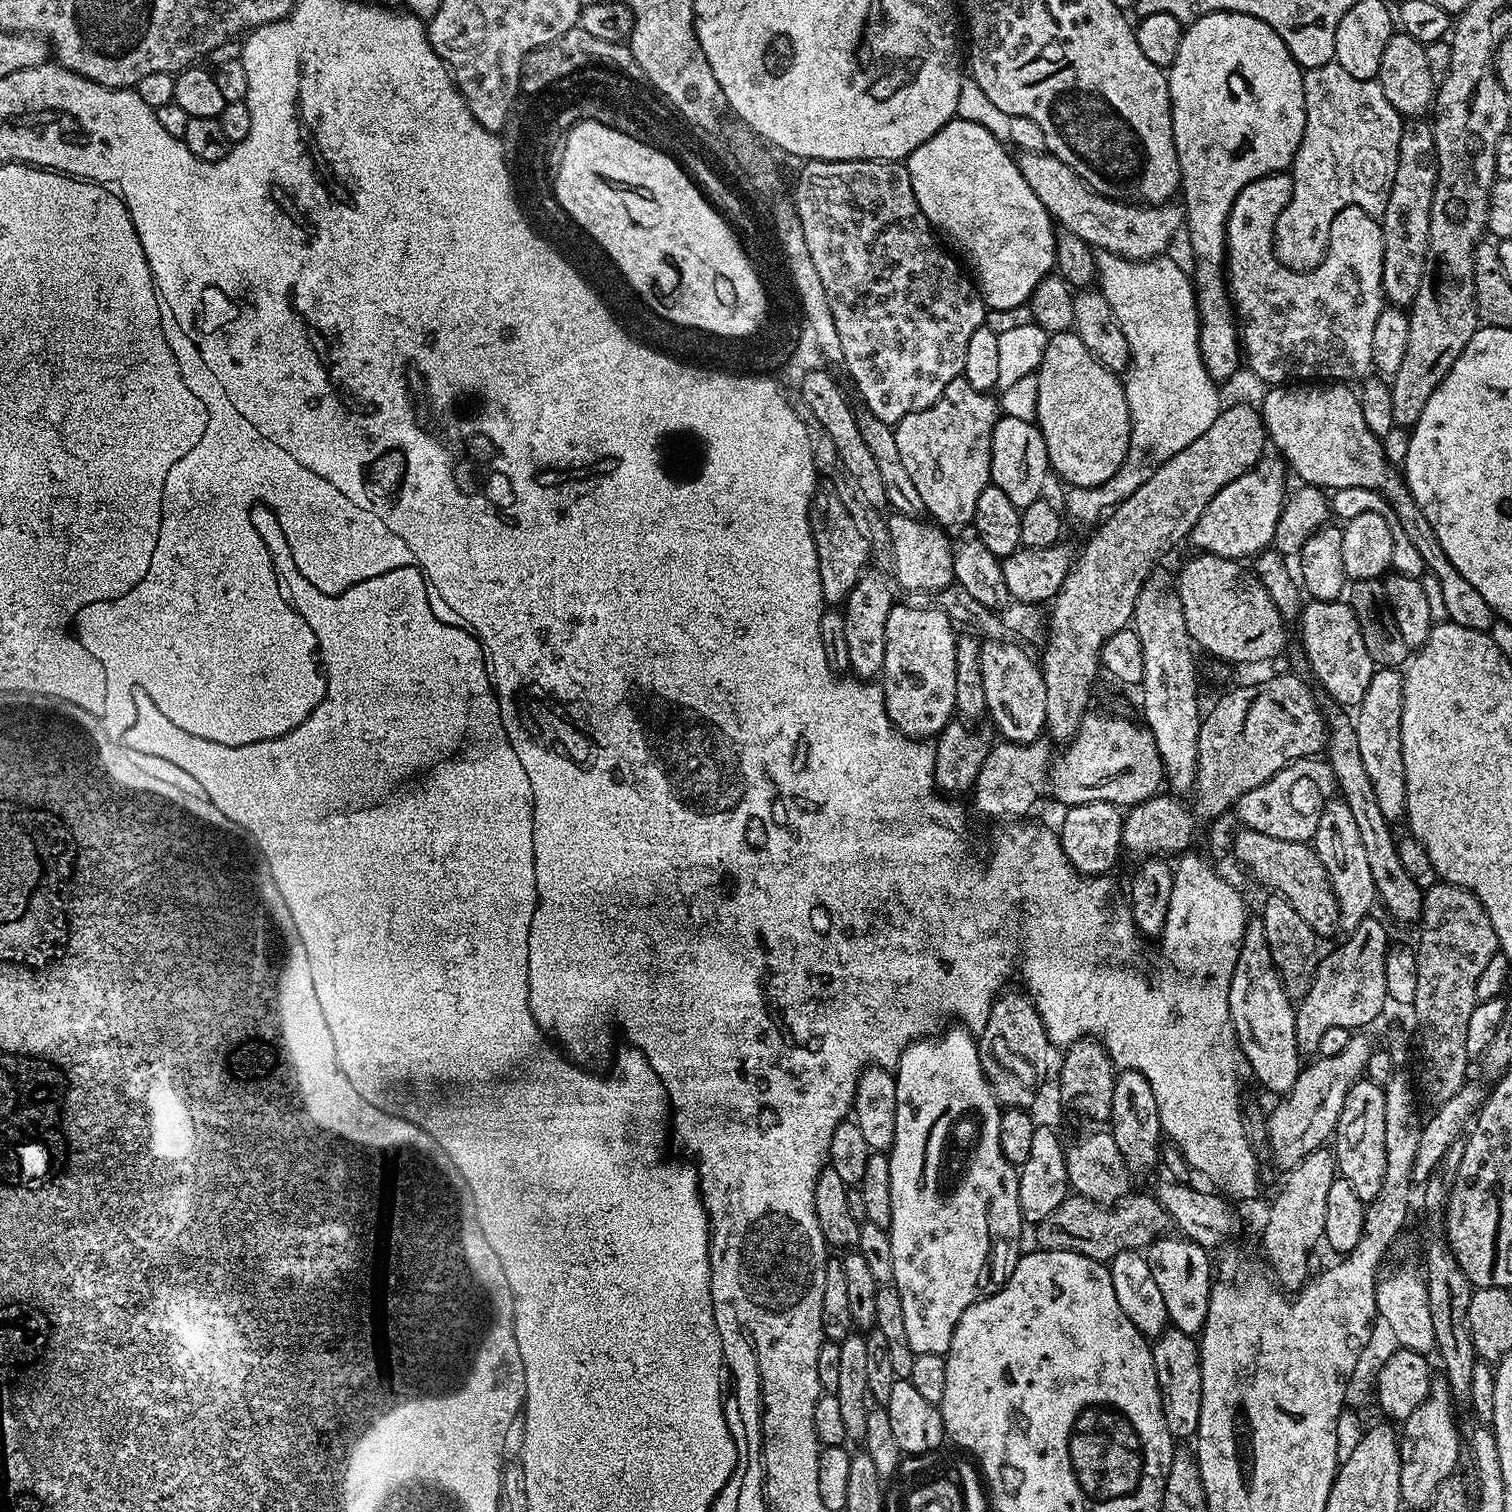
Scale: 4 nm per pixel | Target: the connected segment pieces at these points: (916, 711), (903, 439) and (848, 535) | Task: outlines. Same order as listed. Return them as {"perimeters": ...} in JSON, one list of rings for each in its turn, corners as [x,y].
{"perimeters":[[[[893,603],[890,618],[886,618],[882,687],[888,719],[903,736],[927,741],[939,736],[953,719],[957,639],[957,629],[938,607],[915,608],[912,604]]],[[[957,378],[929,408],[906,414],[894,426],[898,454],[922,497],[925,513],[952,534],[972,524],[978,498],[991,481],[991,434],[998,417],[998,404],[992,398]]],[[[821,483],[811,499],[812,510],[808,514],[808,524],[812,527],[811,535],[818,554],[818,578],[824,603],[828,606],[840,606],[848,599],[848,595],[869,567],[869,537],[861,521],[852,517],[847,502],[840,497],[840,492],[834,485]]]]}

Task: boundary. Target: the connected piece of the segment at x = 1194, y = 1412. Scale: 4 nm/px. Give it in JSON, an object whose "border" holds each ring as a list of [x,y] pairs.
{"border":[[[1171,1326],[1155,1337],[1152,1344],[1152,1361],[1160,1387],[1162,1414],[1166,1418],[1166,1430],[1177,1441],[1184,1442],[1196,1436],[1198,1418],[1202,1410],[1202,1370],[1200,1369],[1200,1345],[1182,1330]]]}

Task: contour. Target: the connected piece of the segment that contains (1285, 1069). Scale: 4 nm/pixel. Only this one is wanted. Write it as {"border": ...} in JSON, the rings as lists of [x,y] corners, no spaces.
{"border":[[[1252,918],[1252,921],[1245,923],[1242,928],[1242,935],[1240,938],[1240,953],[1238,954],[1238,962],[1234,966],[1234,974],[1230,978],[1230,1018],[1232,1019],[1232,1025],[1236,1031],[1236,1041],[1240,1044],[1240,1053],[1244,1056],[1244,1063],[1250,1069],[1254,1075],[1260,1079],[1260,1084],[1264,1088],[1269,1088],[1272,1092],[1280,1092],[1276,1094],[1286,1094],[1294,1086],[1298,1074],[1302,1067],[1302,1057],[1298,1050],[1298,1038],[1294,1038],[1294,1022],[1296,1021],[1296,1010],[1294,1002],[1286,994],[1284,984],[1280,980],[1278,970],[1274,966],[1274,958],[1270,958],[1270,946],[1266,946],[1266,930],[1262,926],[1262,922],[1258,918]]]}

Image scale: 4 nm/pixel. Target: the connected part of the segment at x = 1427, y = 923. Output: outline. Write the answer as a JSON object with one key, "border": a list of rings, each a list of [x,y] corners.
{"border":[[[1437,882],[1425,891],[1420,919],[1420,940],[1416,945],[1418,972],[1440,972],[1440,964],[1448,964],[1460,976],[1476,976],[1480,980],[1490,960],[1499,951],[1499,940],[1485,908],[1472,892],[1453,884]]]}

